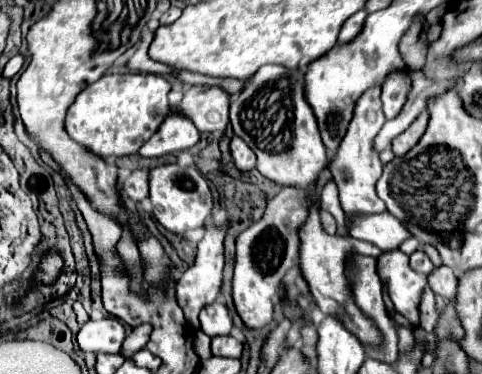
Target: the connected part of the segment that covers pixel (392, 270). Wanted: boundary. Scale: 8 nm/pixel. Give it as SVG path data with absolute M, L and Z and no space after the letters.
M399 249L381 253L377 257L377 273L389 287L389 297L395 311L407 317L413 327L419 327L417 305L421 301L423 289L427 287L427 275L413 271L409 267L409 255L401 253Z

